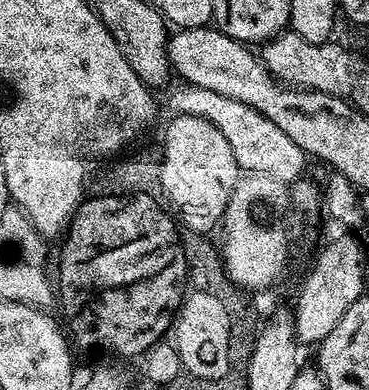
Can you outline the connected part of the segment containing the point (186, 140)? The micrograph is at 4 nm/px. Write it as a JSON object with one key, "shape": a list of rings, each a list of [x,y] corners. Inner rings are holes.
{"shape":[[[177,115],[172,119],[174,121],[165,129],[165,150],[159,153],[161,191],[175,210],[180,224],[201,235],[206,232],[204,229],[218,228],[231,195],[239,188],[239,166],[235,151],[231,151],[231,143],[223,139],[219,127],[202,117]]]}

